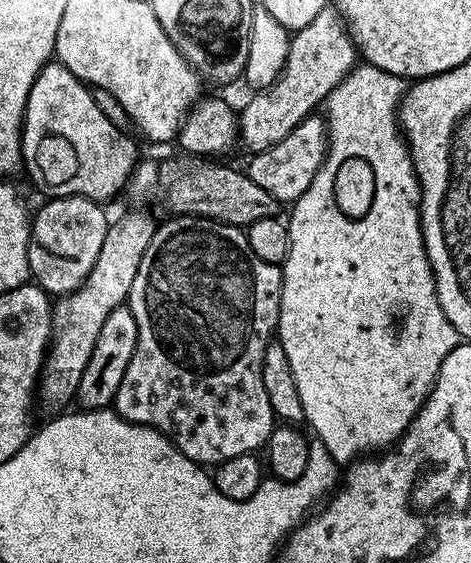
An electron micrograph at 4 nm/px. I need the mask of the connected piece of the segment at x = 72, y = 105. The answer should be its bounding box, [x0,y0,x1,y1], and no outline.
[22,63,138,203]

